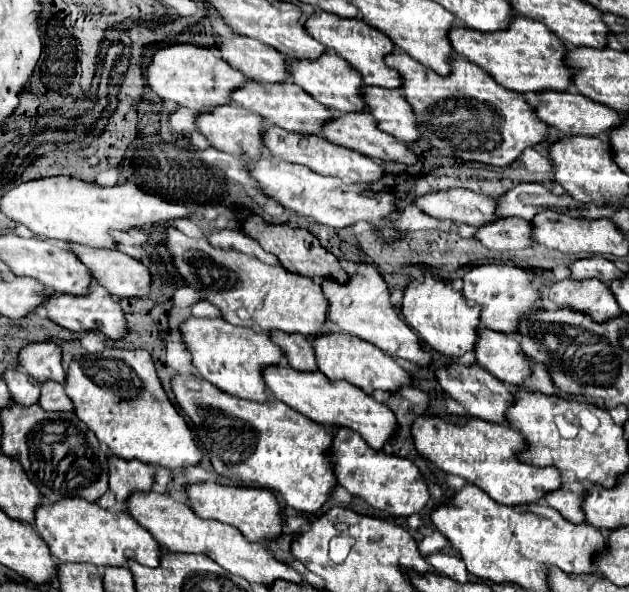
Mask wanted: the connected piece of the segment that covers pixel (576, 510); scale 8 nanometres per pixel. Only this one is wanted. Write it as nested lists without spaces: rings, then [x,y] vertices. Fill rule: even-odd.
[[[563,478],[563,486],[561,490],[553,492],[553,494],[547,494],[545,496],[545,502],[559,510],[563,518],[567,518],[569,522],[573,524],[583,524],[585,522],[585,514],[583,514],[583,508],[581,508],[581,502],[583,502],[583,496],[585,496],[585,486],[581,482],[577,482],[575,478]]]

